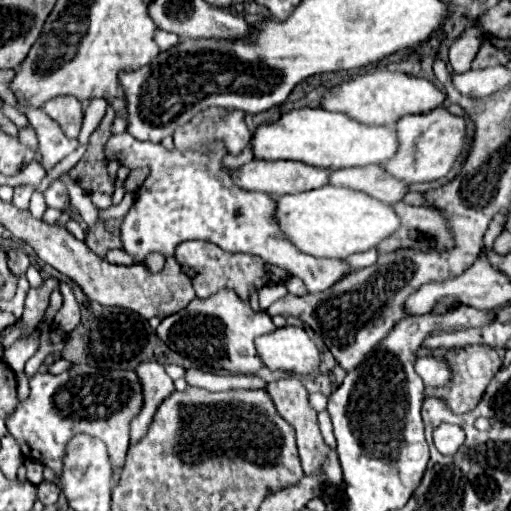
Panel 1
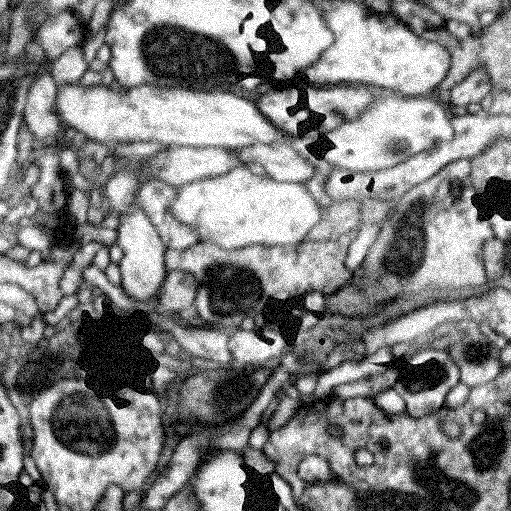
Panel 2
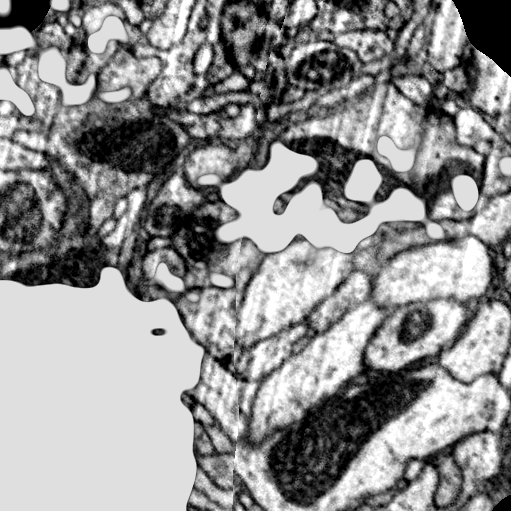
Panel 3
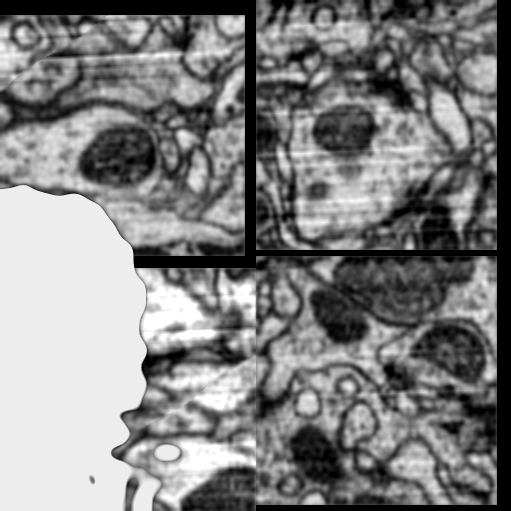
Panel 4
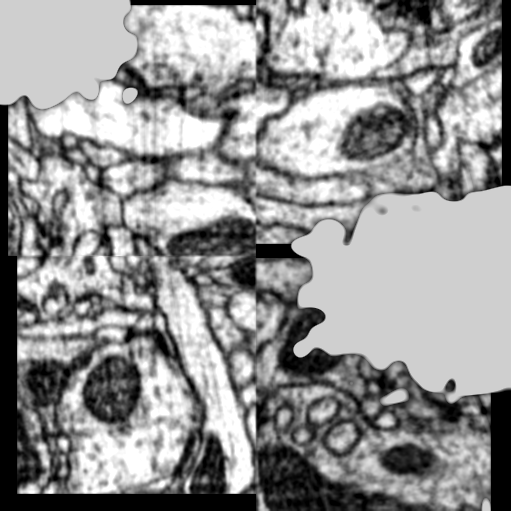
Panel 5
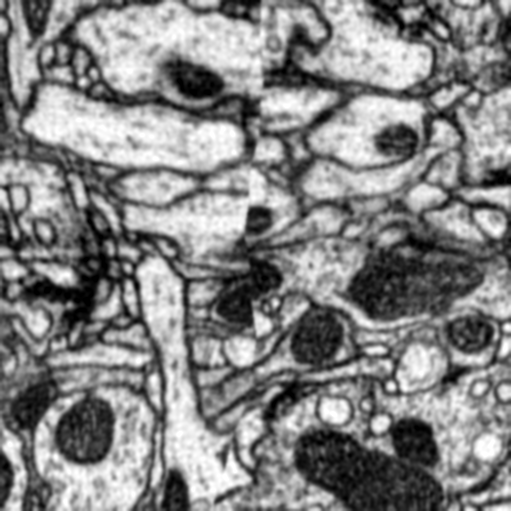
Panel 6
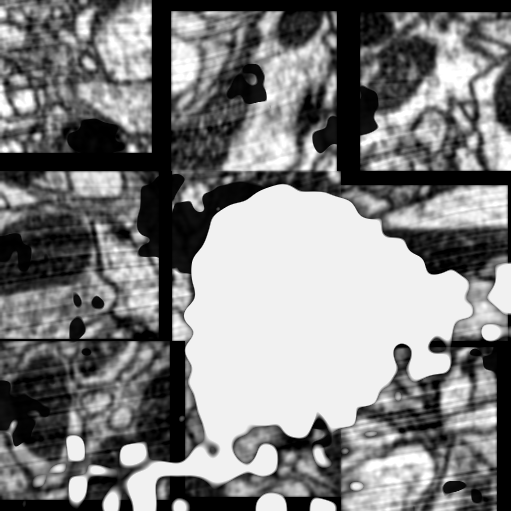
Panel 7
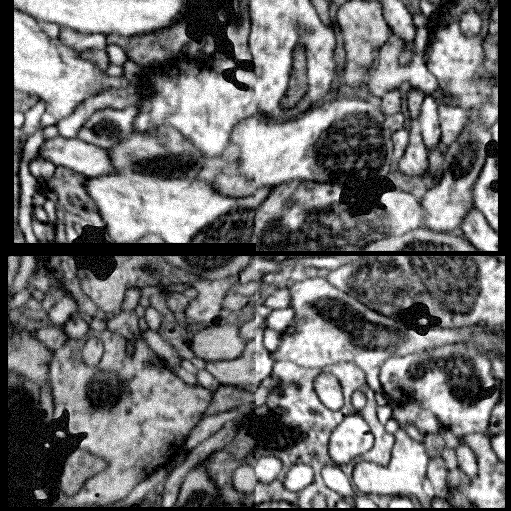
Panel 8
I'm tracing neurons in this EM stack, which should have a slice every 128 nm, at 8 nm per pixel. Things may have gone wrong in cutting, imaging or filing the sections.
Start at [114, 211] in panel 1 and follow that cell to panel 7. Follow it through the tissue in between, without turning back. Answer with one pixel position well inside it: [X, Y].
[66, 37]

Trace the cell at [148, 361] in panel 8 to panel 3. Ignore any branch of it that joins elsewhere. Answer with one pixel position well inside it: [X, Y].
[12, 211]

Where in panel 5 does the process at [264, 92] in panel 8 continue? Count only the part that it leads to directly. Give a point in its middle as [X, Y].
[334, 34]

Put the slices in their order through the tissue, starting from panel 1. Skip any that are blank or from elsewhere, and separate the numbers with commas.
1, 7, 3, 2, 6, 5, 4, 8

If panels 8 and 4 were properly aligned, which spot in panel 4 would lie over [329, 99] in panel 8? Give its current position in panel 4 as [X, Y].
[88, 107]

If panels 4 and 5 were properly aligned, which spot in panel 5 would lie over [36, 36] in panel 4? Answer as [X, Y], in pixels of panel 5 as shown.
[309, 1]

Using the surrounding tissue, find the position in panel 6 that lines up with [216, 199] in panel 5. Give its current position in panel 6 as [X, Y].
[223, 208]

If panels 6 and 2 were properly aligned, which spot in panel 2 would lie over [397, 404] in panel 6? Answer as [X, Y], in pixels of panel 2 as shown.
[402, 427]

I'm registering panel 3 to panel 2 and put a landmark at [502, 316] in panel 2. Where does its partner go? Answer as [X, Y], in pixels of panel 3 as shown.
[404, 62]

